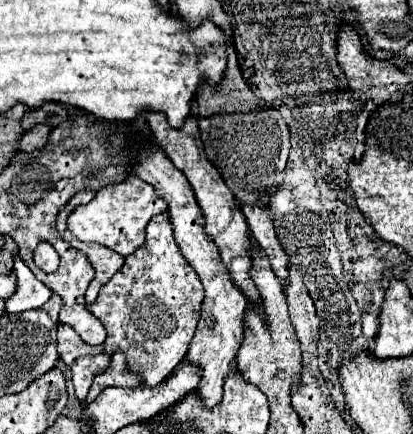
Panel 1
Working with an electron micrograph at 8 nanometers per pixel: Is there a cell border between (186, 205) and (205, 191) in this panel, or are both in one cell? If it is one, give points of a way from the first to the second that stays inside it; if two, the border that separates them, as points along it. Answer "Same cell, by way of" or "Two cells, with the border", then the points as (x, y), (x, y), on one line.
Two cells, with the border (154, 145), (159, 146), (164, 151), (170, 158), (170, 161), (180, 169), (190, 182), (205, 219), (204, 231), (218, 246), (222, 263), (230, 272)

